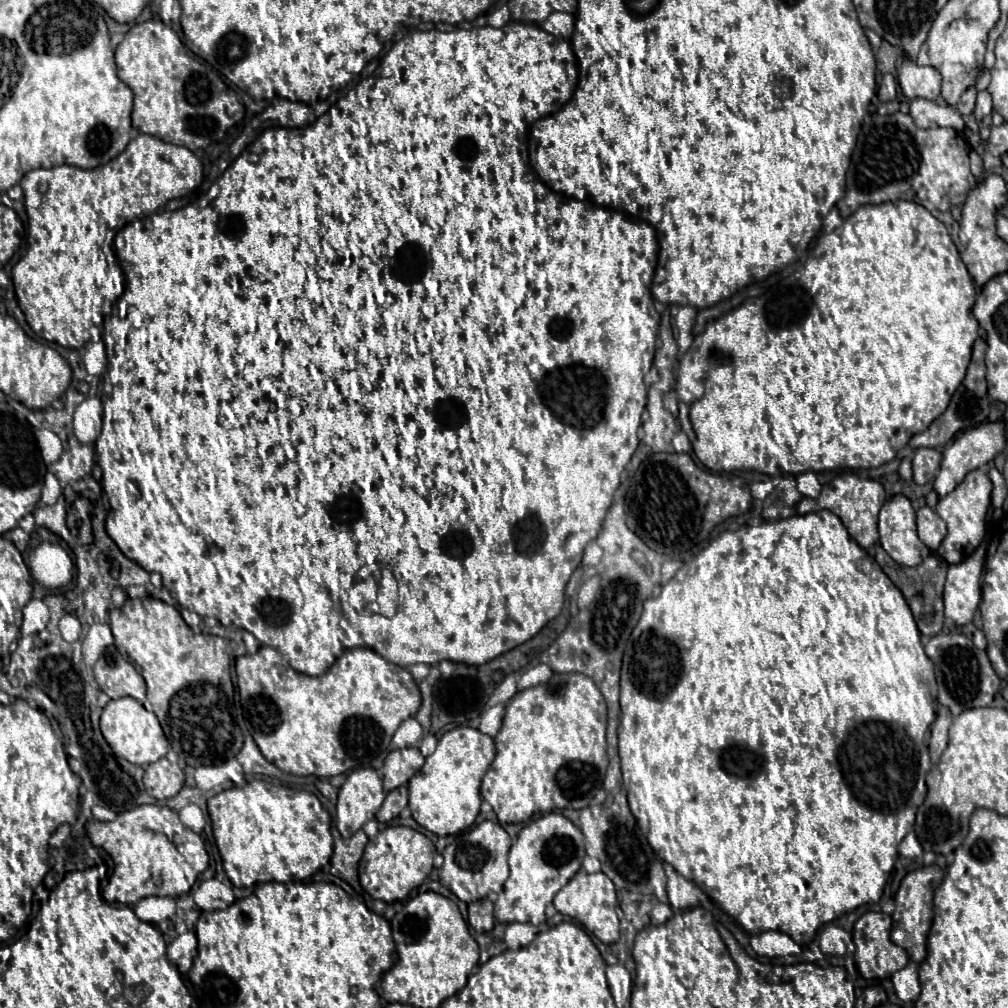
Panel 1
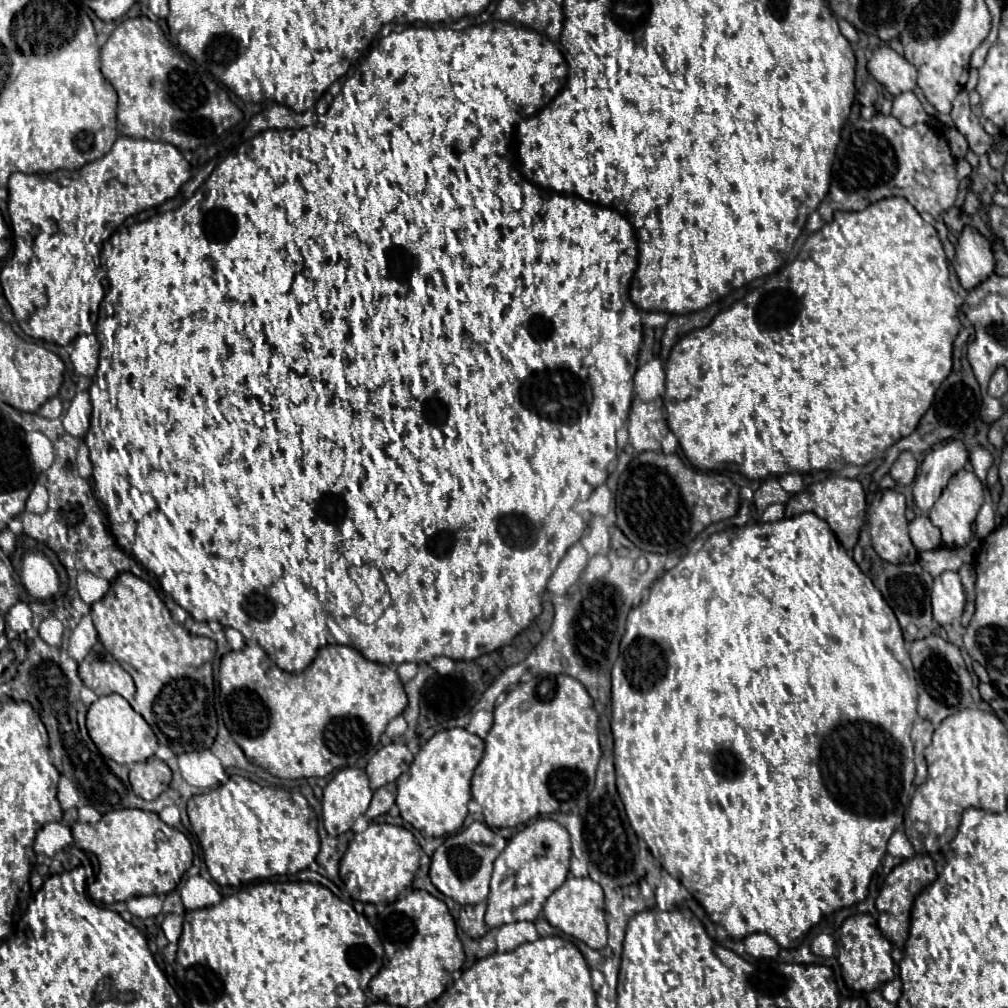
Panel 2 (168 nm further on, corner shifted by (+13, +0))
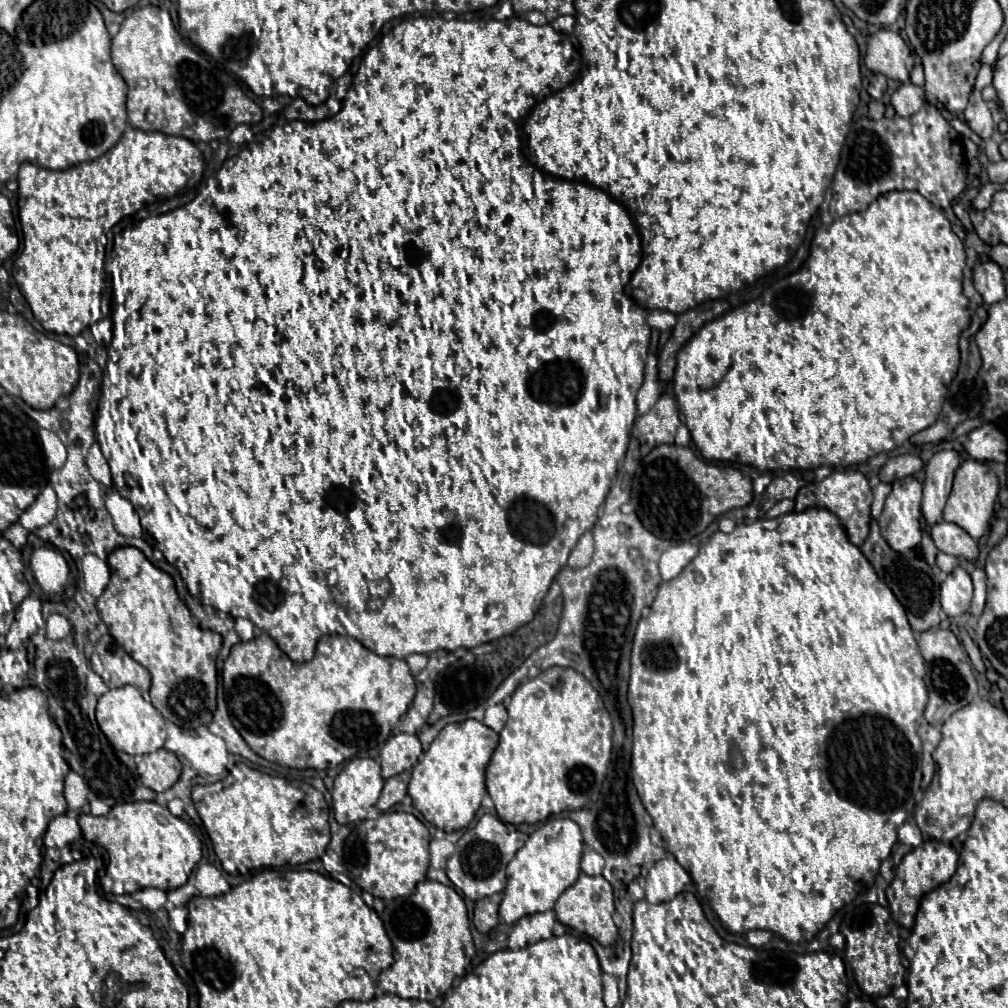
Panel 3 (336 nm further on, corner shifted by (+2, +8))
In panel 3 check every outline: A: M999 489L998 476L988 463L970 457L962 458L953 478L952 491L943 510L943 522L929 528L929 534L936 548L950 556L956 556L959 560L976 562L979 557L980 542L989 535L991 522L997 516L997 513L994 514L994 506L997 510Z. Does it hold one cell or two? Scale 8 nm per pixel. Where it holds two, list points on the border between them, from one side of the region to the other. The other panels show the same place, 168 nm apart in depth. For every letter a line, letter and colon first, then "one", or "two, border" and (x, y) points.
A: two, border (943, 521), (951, 521), (959, 525), (979, 542)

